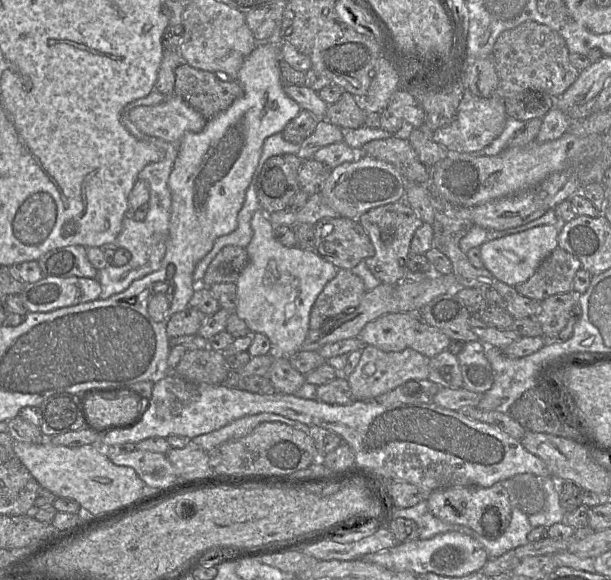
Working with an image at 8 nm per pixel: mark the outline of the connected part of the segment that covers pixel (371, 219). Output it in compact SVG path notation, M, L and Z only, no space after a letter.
M403 200L372 208L358 218L368 234L375 253L365 263L371 273L382 283L399 284L408 270L407 258L415 231L424 223L415 211Z

